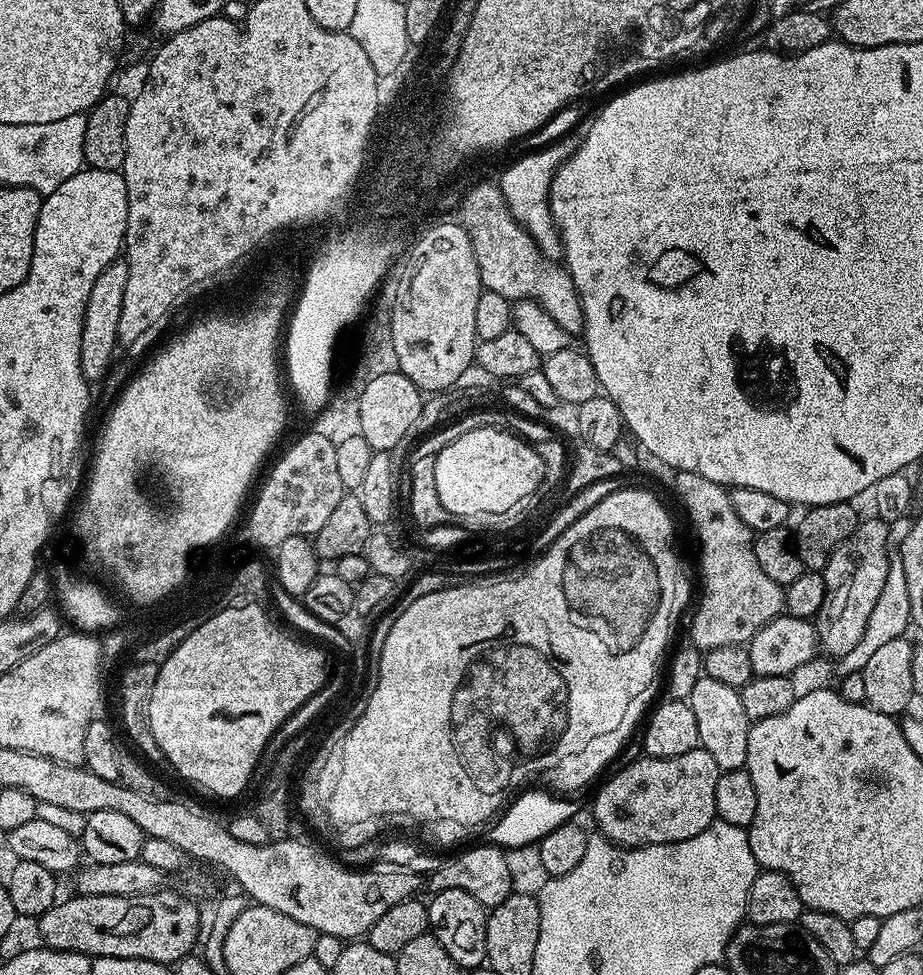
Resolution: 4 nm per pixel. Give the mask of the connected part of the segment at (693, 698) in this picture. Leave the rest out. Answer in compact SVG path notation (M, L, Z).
M701 674L698 682L694 682L694 690L690 690L686 703L694 710L694 719L698 721L700 747L710 754L710 758L714 758L714 762L718 762L720 771L733 772L744 768L750 721L742 707L740 689Z

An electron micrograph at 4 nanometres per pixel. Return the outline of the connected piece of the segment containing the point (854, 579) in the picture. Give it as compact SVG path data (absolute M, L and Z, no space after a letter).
M879 518L861 519L857 523L854 534L834 550L830 562L822 569L826 582L828 597L814 618L816 635L821 649L824 648L839 658L842 654L850 654L854 646L858 646L858 638L866 630L866 621L878 602L878 594L882 594L882 586L886 583L886 574L890 563L890 528Z

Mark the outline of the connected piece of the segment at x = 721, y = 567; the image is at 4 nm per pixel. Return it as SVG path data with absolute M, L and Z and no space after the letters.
M677 471L672 480L672 488L696 531L696 540L700 543L700 580L704 583L704 597L696 608L696 617L692 620L692 636L690 642L700 649L701 653L714 650L718 646L747 645L749 640L758 634L762 626L766 626L784 612L784 588L778 582L770 582L766 578L762 566L758 566L758 558L754 554L754 534L738 518L738 510L734 510L729 489L718 482L710 482L710 478L702 478L702 474Z

